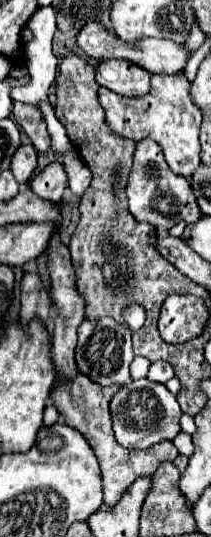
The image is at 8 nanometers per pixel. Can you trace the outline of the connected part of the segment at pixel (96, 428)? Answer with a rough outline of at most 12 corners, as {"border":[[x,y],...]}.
{"border":[[81,372],[57,380],[51,400],[101,464],[103,506],[179,454],[171,440],[127,450],[109,402],[121,386]]}

